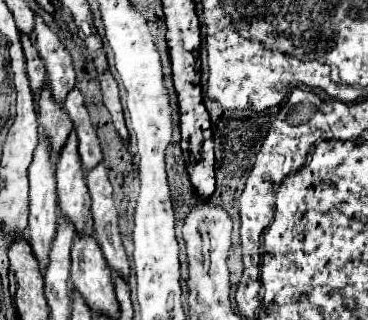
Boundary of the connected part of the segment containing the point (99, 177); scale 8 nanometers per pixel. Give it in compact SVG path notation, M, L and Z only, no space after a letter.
M104 164L86 174L88 194L92 198L92 218L94 218L94 238L102 248L106 264L112 272L128 280L128 256L124 252L120 232L118 232L118 214L112 202L112 186L106 174Z

